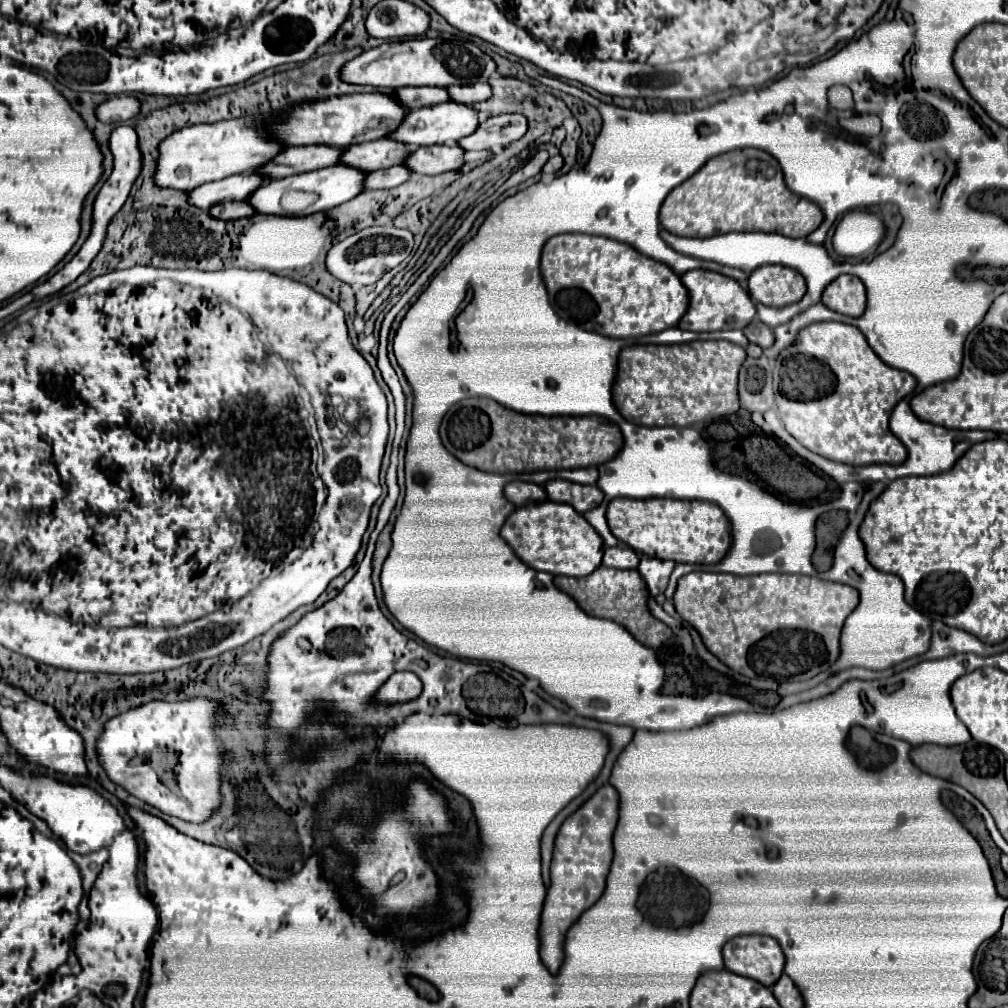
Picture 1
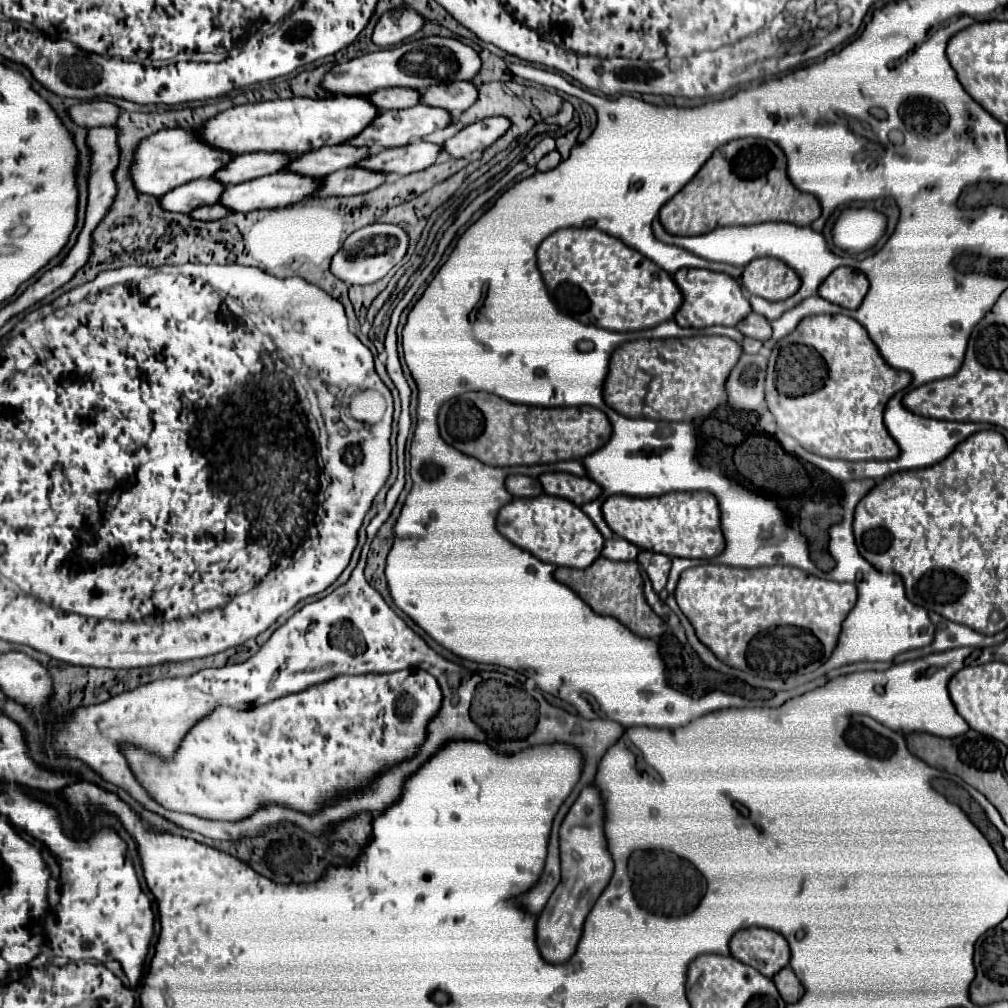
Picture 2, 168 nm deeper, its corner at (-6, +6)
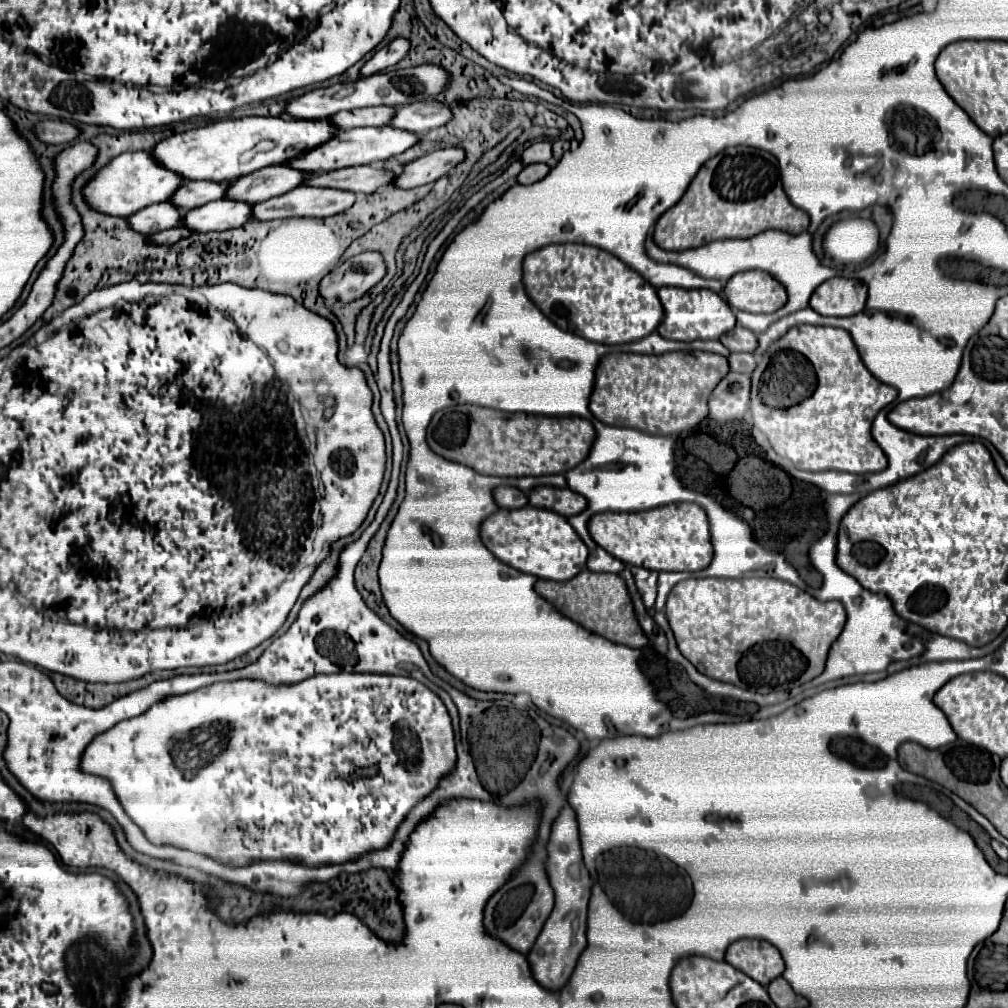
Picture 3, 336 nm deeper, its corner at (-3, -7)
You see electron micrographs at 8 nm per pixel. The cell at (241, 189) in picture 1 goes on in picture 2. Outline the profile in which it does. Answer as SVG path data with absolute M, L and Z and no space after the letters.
M198 179L186 185L180 185L178 189L172 189L170 193L162 195L162 199L158 201L164 211L192 213L202 205L218 203L218 197L222 191L224 187L216 179Z

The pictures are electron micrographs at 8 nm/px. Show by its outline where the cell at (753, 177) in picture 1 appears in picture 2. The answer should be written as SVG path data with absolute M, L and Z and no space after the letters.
M734 139L716 149L696 177L662 209L660 223L672 235L702 235L724 225L786 221L810 225L820 217L816 197L798 191L786 175L784 151L766 139Z

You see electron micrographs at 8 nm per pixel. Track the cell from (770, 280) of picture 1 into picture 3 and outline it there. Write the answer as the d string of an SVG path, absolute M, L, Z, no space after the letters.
M761 270L735 274L725 284L725 296L733 310L753 314L777 312L787 302L785 288L771 274Z

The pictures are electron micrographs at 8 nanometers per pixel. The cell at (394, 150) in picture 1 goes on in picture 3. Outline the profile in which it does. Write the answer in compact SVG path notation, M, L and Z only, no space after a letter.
M267 166L267 170L257 170L247 178L231 182L227 196L233 200L257 204L295 190L307 178L309 174L305 170L297 170L291 166Z

